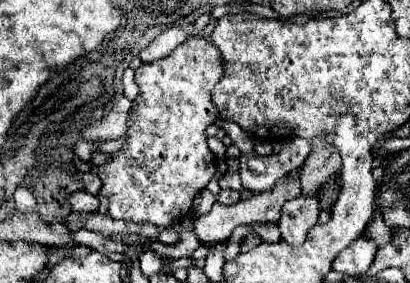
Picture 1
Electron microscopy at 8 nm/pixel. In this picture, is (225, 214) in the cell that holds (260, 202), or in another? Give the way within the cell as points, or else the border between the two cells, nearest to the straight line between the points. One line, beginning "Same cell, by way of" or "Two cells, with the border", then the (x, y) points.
Same cell, by way of (242, 212)

